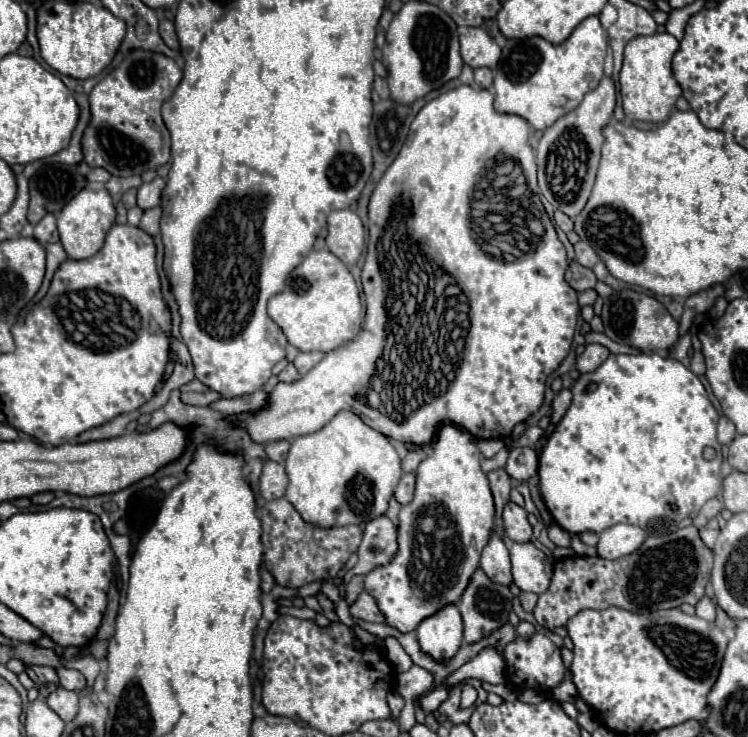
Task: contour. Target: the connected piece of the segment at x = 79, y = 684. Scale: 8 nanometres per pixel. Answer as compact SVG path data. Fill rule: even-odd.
M57 667L55 671L57 671L57 675L59 675L61 687L71 689L71 691L83 691L83 689L85 689L85 677L83 677L79 671L65 669L65 667Z

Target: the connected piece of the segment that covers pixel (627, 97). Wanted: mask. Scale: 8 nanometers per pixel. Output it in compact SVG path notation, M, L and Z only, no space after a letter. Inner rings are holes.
M653 33L635 37L627 43L623 67L619 73L619 93L623 109L631 121L663 121L671 113L675 101L681 97L681 85L673 77L671 59L679 51L679 41L671 33Z

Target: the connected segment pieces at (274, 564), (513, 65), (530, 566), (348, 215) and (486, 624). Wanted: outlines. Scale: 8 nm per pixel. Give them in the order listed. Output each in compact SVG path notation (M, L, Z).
M285 497L267 501L259 509L259 517L263 523L263 539L261 539L265 547L263 561L267 569L273 573L275 581L283 587L297 589L317 579L333 579L343 569L349 555L357 551L363 537L363 525L321 529L303 521L301 515Z
M595 15L583 19L559 45L553 45L543 37L507 39L503 55L495 67L495 109L525 117L541 131L551 127L559 117L573 111L585 93L599 85L607 47L607 33Z
M531 541L511 543L511 573L513 583L521 591L533 591L541 595L551 583L553 559L537 549Z
M339 209L331 211L327 217L329 235L327 235L327 247L331 253L335 253L347 267L353 267L361 253L363 253L363 223L359 215L351 209Z
M477 567L457 607L463 615L465 643L475 643L507 621L511 611L511 591L505 585L491 581L483 569Z

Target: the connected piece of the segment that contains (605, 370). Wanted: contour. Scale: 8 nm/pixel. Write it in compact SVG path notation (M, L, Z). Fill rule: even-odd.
M639 353L639 355L609 355L607 361L603 361L603 365L599 365L599 369L595 369L595 373L583 373L579 375L579 379L571 385L571 393L573 393L573 403L567 409L565 417L557 423L555 431L551 433L551 437L547 439L541 457L539 457L539 489L541 495L545 499L547 509L551 511L555 523L559 527L563 527L569 533L583 533L583 531L593 531L593 533L601 533L607 527L613 527L617 523L629 523L629 525L639 525L645 527L651 519L659 519L659 517L669 517L673 521L681 521L685 517L689 517L691 513L697 513L709 499L713 499L719 489L721 489L721 445L717 443L715 437L715 429L717 429L717 411L711 405L707 391L703 387L703 383L699 381L699 377L695 373L691 373L683 363L679 363L677 359L665 357L661 353ZM595 381L597 389L587 393L585 385Z

